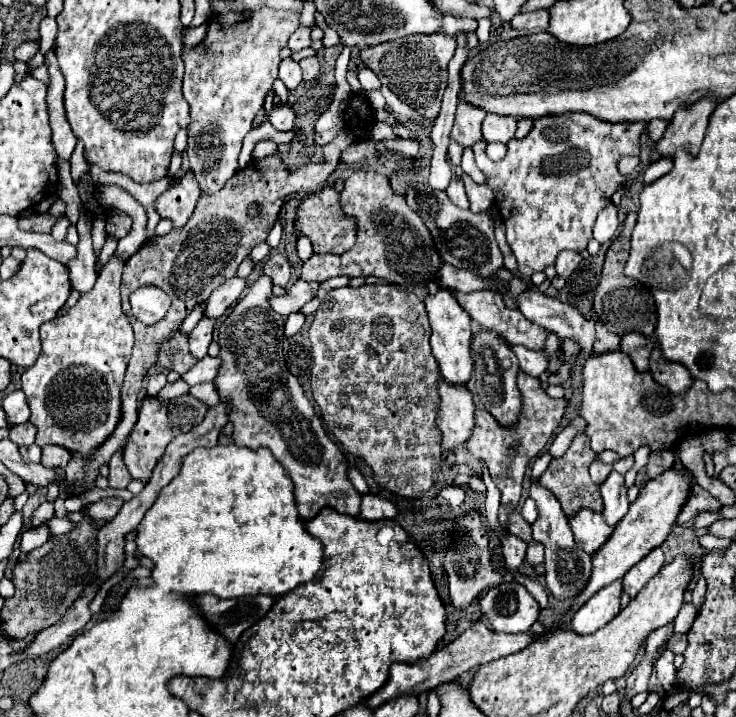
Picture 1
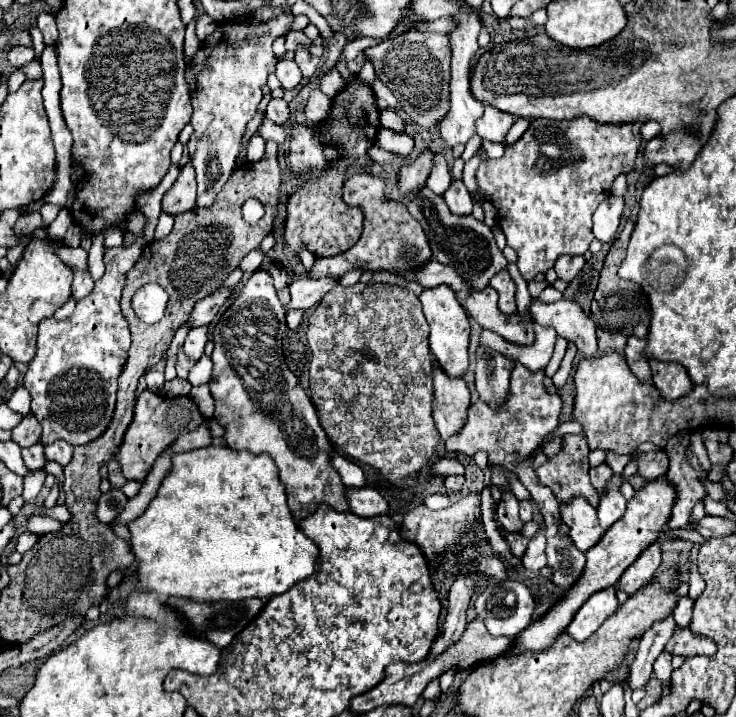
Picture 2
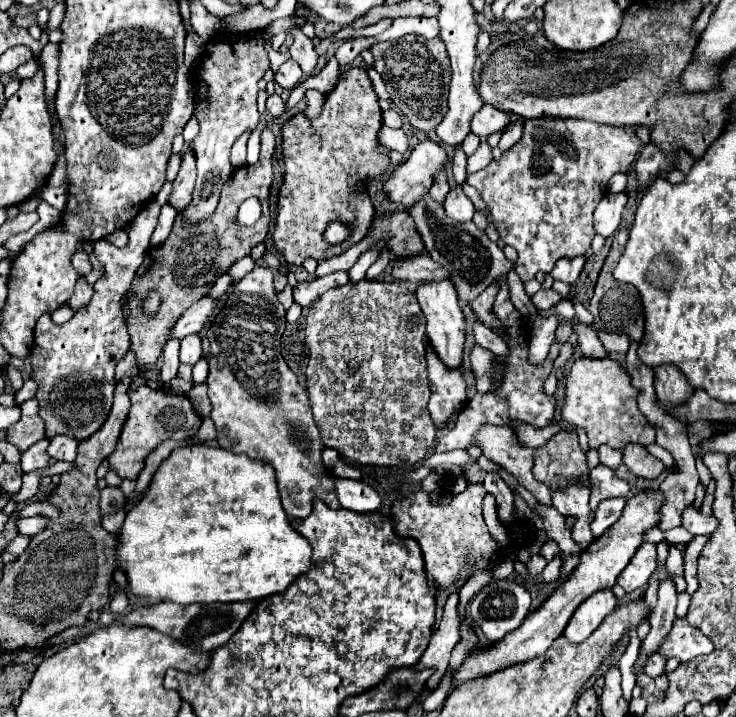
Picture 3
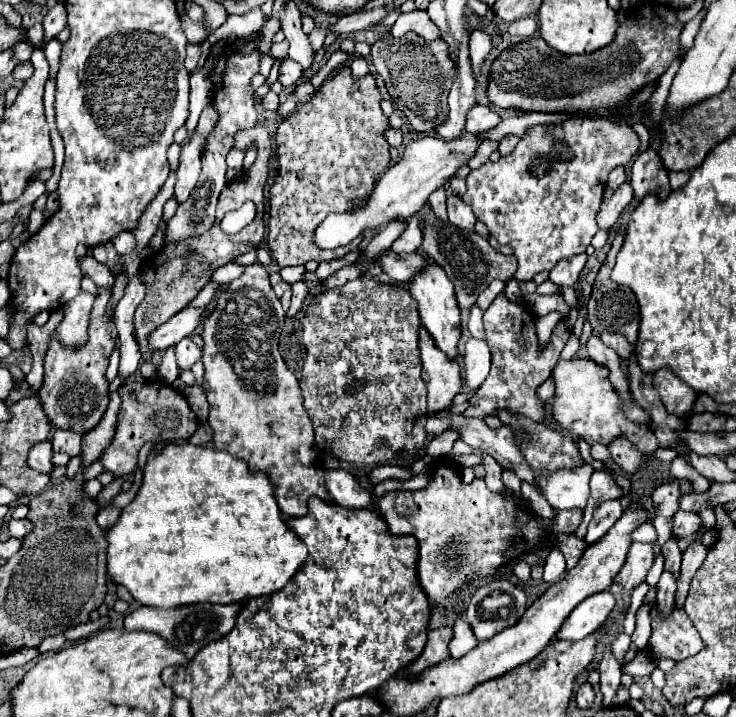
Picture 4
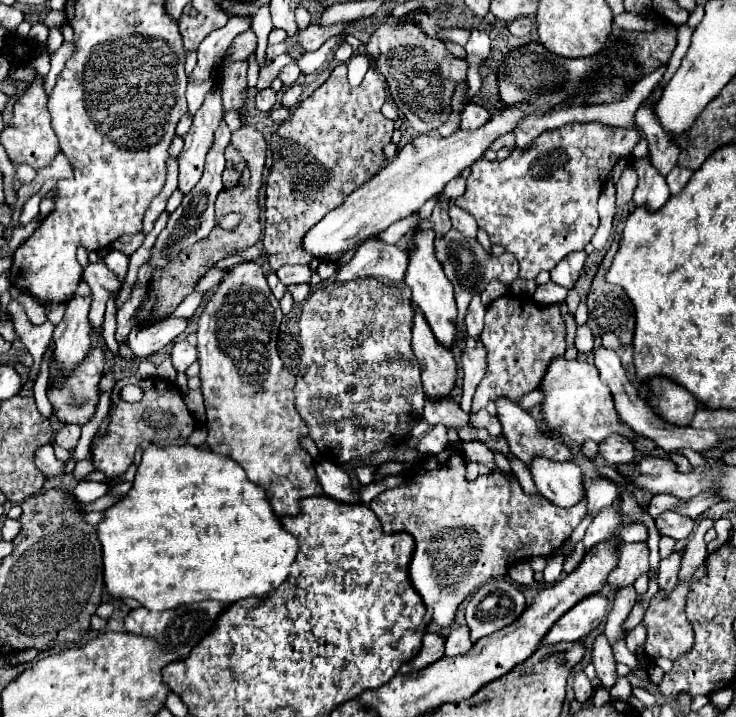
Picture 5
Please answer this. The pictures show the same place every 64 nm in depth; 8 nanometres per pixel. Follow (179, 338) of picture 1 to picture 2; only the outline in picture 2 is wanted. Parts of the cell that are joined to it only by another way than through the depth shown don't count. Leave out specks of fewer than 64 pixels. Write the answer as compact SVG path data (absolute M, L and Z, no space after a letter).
M178 350L178 362L176 362L176 372L178 372L178 378L188 378L188 372L190 372L190 368L194 366L194 362L192 360L188 360L186 356L184 356L184 352L182 350Z

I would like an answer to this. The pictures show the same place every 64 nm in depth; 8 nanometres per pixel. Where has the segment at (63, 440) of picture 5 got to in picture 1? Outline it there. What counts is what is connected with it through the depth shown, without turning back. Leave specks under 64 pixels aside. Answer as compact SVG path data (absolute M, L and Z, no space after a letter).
M44 446L42 448L42 464L46 468L52 468L52 466L66 468L70 458L72 458L72 454L66 448L60 448L60 446Z

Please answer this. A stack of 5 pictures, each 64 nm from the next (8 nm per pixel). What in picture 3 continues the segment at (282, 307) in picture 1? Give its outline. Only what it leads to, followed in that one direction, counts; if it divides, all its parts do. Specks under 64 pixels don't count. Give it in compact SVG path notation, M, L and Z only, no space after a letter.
M332 272L328 276L322 276L322 278L316 278L312 282L300 282L296 288L294 288L294 300L300 304L300 306L308 306L312 304L316 298L320 298L326 290L330 288L338 288L342 284L350 282L350 276L348 272Z

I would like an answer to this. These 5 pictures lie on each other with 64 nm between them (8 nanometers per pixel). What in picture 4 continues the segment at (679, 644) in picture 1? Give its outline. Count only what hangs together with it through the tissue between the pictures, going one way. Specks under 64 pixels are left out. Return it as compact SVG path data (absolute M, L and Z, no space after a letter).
M676 604L668 614L662 614L658 606L652 606L652 634L648 648L656 658L684 660L704 648L702 638L688 620L686 612Z

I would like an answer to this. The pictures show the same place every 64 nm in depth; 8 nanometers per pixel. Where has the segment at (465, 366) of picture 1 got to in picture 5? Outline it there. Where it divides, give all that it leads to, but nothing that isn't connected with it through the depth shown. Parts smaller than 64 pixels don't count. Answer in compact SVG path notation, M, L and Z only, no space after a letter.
M416 228L416 232L412 234L412 248L408 248L408 272L404 282L410 286L412 302L422 310L436 340L440 340L440 344L450 348L456 340L456 302L454 302L452 284L446 280L444 270L440 268L440 262L436 260L436 254L434 254L432 228L426 228L426 230Z

